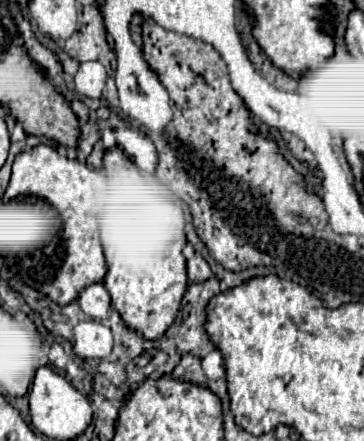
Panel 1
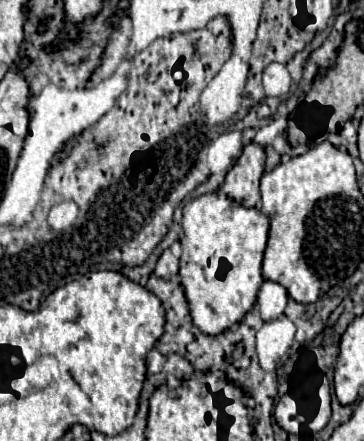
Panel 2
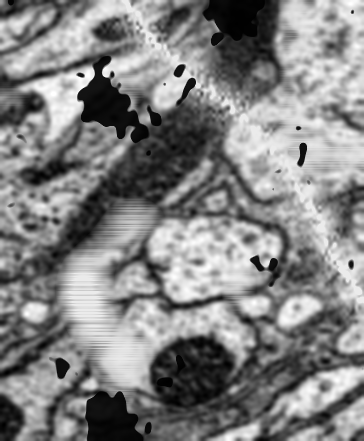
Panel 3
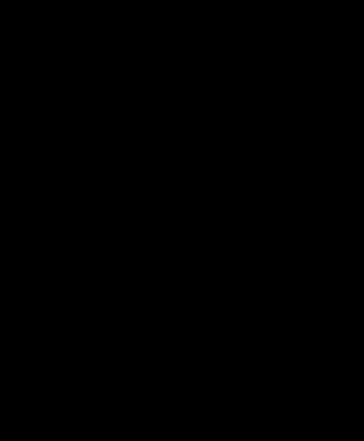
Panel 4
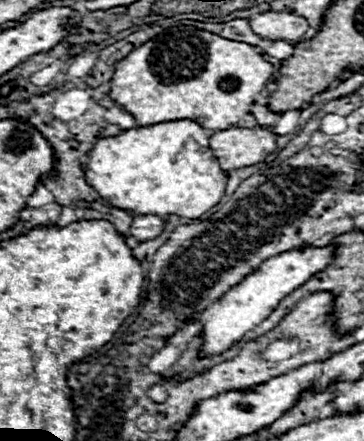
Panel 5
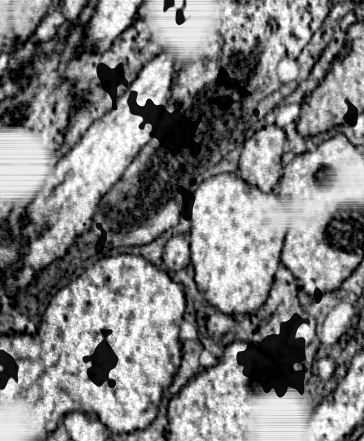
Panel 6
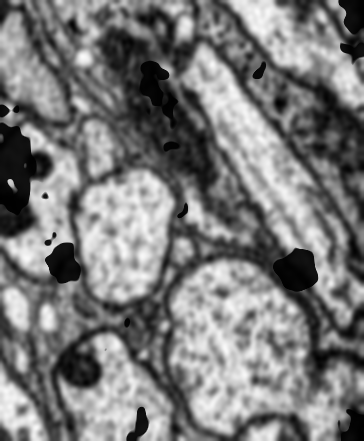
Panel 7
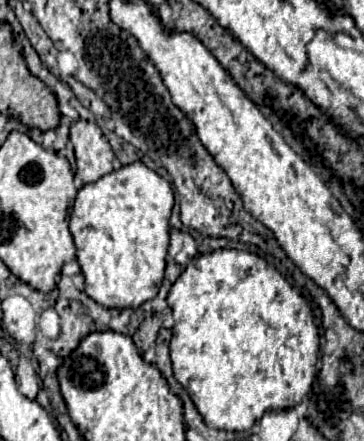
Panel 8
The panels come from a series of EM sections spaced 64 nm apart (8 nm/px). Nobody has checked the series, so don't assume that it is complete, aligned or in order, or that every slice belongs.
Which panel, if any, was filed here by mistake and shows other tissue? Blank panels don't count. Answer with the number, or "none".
none

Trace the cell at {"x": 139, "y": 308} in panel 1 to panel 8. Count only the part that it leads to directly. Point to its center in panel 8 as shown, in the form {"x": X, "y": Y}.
{"x": 121, "y": 224}

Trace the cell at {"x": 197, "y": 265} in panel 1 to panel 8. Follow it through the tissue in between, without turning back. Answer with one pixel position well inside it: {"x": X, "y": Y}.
{"x": 182, "y": 249}

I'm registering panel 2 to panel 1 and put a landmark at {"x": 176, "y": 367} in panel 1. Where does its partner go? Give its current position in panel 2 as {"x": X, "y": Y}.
{"x": 187, "y": 367}

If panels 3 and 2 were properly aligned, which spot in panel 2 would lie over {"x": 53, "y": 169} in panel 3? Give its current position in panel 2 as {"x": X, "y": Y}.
{"x": 136, "y": 98}

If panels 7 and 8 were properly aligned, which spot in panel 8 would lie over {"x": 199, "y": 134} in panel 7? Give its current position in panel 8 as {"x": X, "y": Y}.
{"x": 192, "y": 133}

